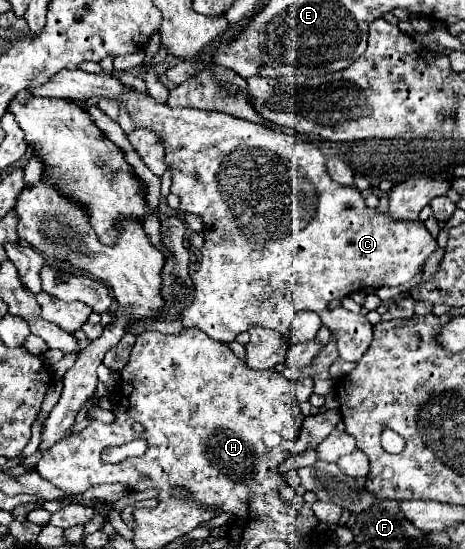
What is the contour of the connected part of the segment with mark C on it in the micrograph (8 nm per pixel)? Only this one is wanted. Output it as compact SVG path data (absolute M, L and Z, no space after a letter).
M61 70L57 72L55 76L51 76L45 84L39 84L39 86L29 86L27 88L29 94L33 96L43 96L43 98L63 98L63 100L71 100L71 102L83 102L83 100L89 100L89 98L101 98L101 96L107 96L107 98L113 98L117 100L119 104L125 104L133 122L137 126L143 126L143 128L149 128L149 130L155 130L163 136L163 144L165 144L165 162L169 168L173 168L173 182L171 182L171 194L179 196L181 200L181 206L179 210L181 212L187 212L187 214L199 214L205 228L203 230L203 236L205 236L205 246L201 250L203 258L201 258L201 268L193 274L193 284L195 284L195 300L189 308L183 310L183 324L185 326L193 326L193 328L199 328L203 330L205 334L209 334L211 338L215 340L221 340L221 342L233 342L237 338L237 334L241 332L247 332L249 326L253 324L259 324L259 326L267 326L267 328L273 328L277 332L283 334L283 338L287 340L287 330L291 328L291 322L295 318L295 314L299 310L313 310L317 312L321 318L322 324L327 324L329 330L337 336L337 348L339 348L339 358L341 360L349 360L349 362L357 362L363 352L369 348L371 340L373 340L373 325L367 320L365 315L361 313L355 314L348 311L344 307L340 306L335 309L328 307L331 300L341 300L345 296L351 296L355 292L361 292L365 288L381 288L381 286L401 286L405 282L409 282L413 276L417 276L423 266L425 266L425 260L437 250L437 240L429 234L429 230L423 226L423 222L415 220L415 222L391 222L387 220L385 214L379 214L379 212L371 212L371 208L365 206L365 200L361 198L359 190L355 186L341 186L337 182L331 180L331 176L327 174L327 168L325 168L325 154L319 150L317 144L309 142L309 140L303 140L301 136L295 136L295 134L285 134L285 132L279 132L279 130L273 130L269 126L261 126L261 124L253 124L253 122L247 122L247 120L239 120L239 118L233 118L229 114L221 114L221 112L207 112L207 110L193 110L193 108L169 108L169 106L163 106L163 104L157 104L151 96L145 96L145 94L139 94L137 90L135 92L127 92L125 86L113 78L113 76L105 76L105 74L87 74L83 70Z

